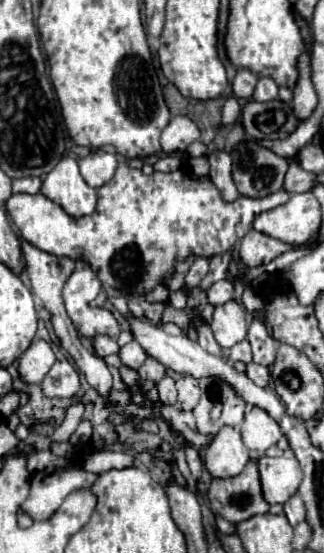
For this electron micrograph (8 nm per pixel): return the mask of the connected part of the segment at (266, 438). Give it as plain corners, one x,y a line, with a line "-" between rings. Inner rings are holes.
260,407
248,409
240,429
242,429
244,445
252,453
260,453
260,455
264,455
264,451
276,445
278,439
282,437
282,429
278,427
278,423

